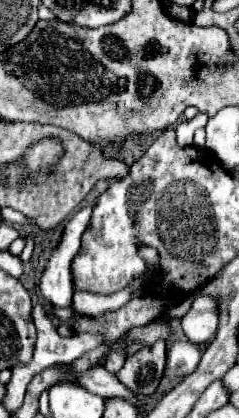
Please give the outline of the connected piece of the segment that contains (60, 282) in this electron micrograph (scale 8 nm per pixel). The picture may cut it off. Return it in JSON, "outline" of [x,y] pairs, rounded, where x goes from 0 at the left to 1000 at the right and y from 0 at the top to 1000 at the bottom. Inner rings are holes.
{"outline":[[[360,493],[310,512],[310,522],[276,536],[259,574],[243,593],[218,603],[209,627],[167,670],[176,708],[243,737],[301,732],[301,660],[293,660],[293,622],[335,598],[335,565],[368,541],[385,498]]]}

